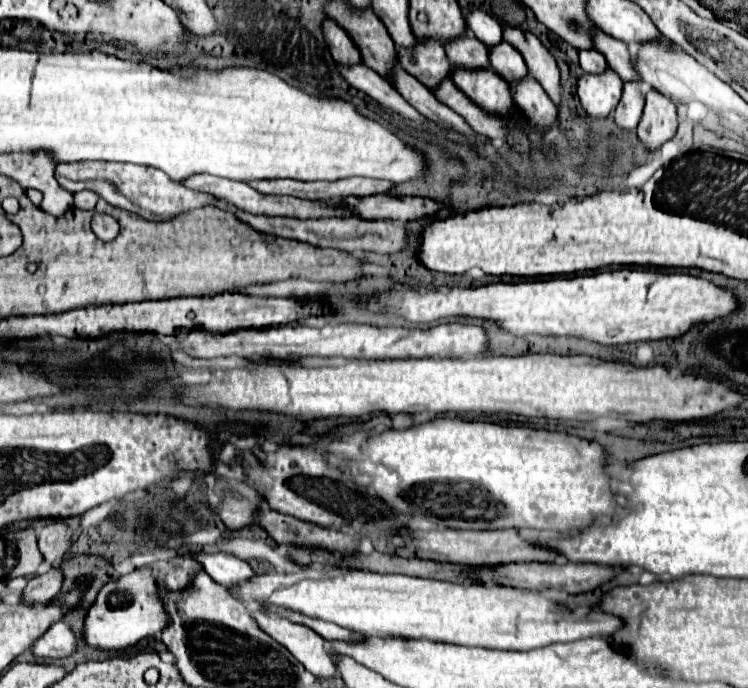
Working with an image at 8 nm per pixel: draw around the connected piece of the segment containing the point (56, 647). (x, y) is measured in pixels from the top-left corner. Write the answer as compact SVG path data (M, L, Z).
M56 622L54 626L48 628L48 632L44 636L40 636L32 648L30 648L36 656L42 658L64 658L70 656L76 650L76 634L72 632L72 628L66 622Z

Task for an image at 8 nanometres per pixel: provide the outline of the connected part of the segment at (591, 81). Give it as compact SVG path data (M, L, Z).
M608 68L596 76L582 74L578 78L578 98L590 116L606 116L614 112L622 96L622 80Z

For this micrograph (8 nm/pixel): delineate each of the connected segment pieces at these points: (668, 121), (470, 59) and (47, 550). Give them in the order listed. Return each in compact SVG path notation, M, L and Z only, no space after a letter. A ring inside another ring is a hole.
M650 88L646 92L644 114L638 124L638 138L646 148L656 150L676 134L676 106L670 98Z
M468 32L468 36L460 36L460 40L452 40L452 44L442 44L448 52L448 60L452 66L466 66L466 68L486 68L488 62L488 48L476 40Z
M50 522L38 534L38 548L44 564L60 564L66 550L70 548L68 526L62 522Z

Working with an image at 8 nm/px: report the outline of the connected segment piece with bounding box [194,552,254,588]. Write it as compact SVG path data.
M198 554L194 556L204 570L208 572L208 576L222 584L224 588L228 588L228 584L240 584L240 580L248 580L248 576L254 576L254 570L250 568L248 562L232 556L232 554Z

